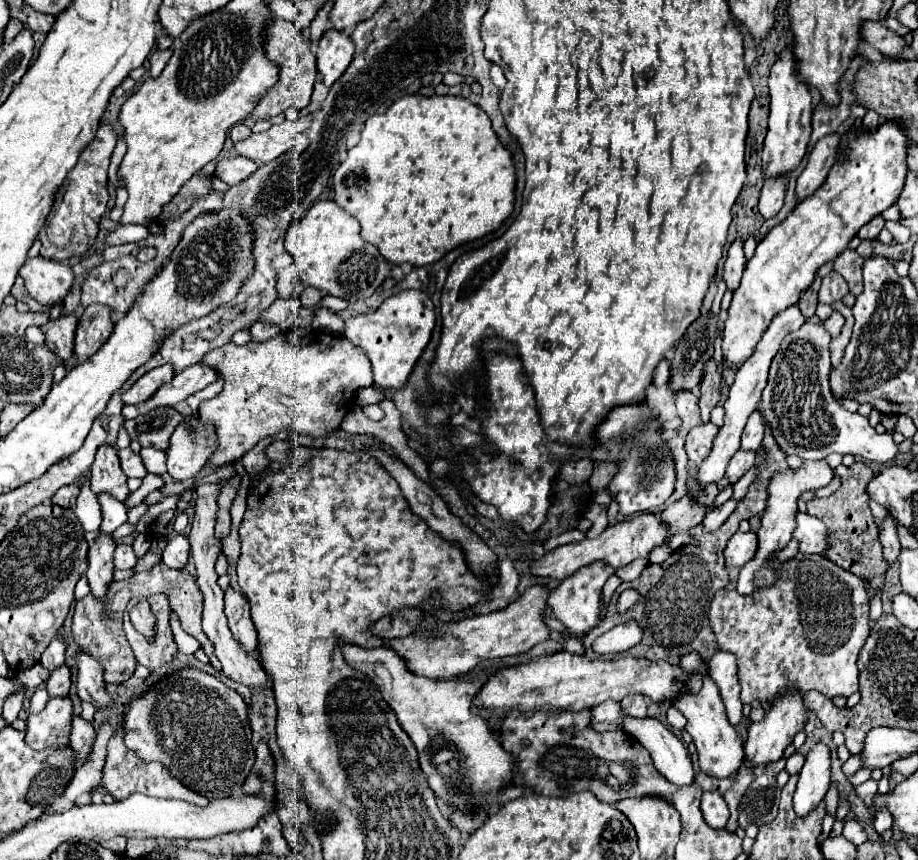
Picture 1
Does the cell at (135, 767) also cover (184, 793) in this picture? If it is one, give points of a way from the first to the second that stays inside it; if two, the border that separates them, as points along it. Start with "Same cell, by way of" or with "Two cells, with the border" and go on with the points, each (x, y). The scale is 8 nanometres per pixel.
Same cell, by way of (160, 781)

